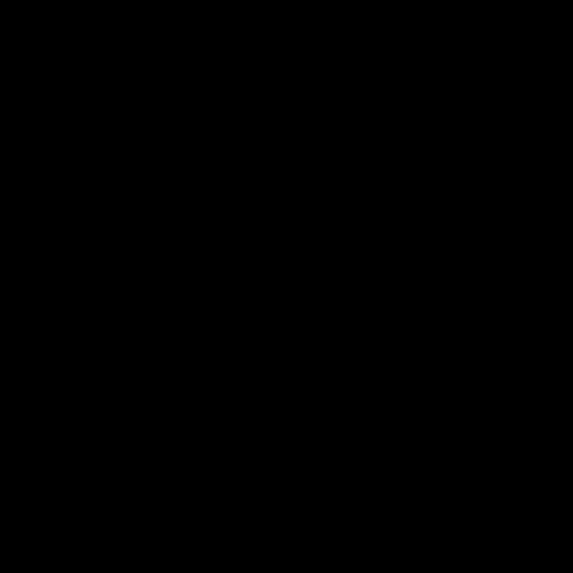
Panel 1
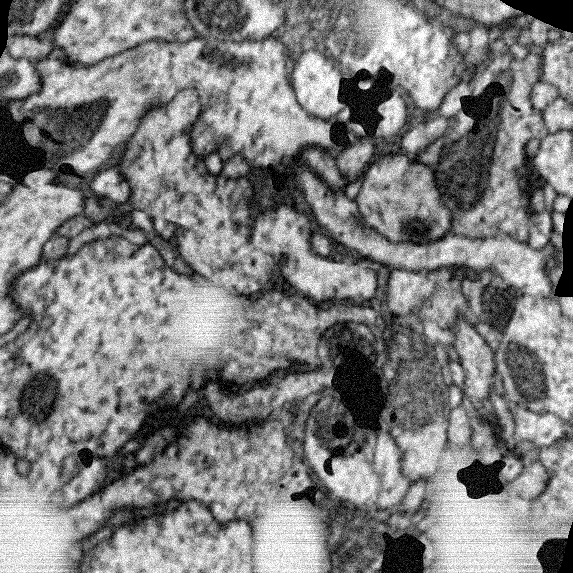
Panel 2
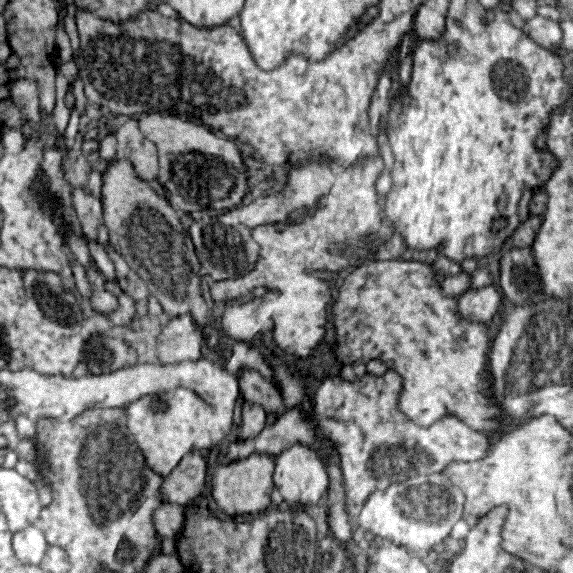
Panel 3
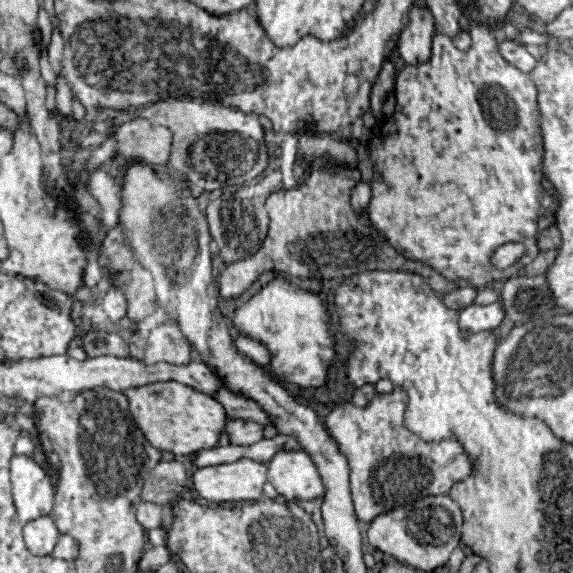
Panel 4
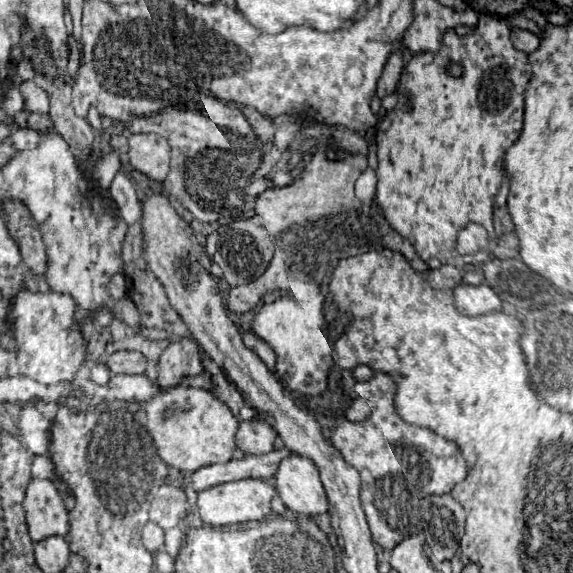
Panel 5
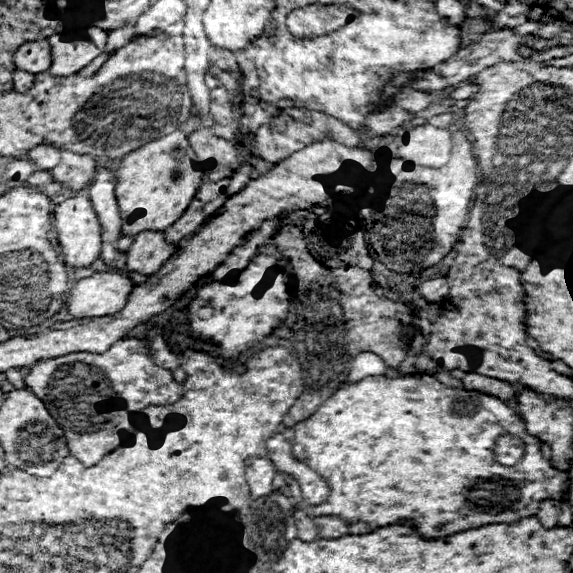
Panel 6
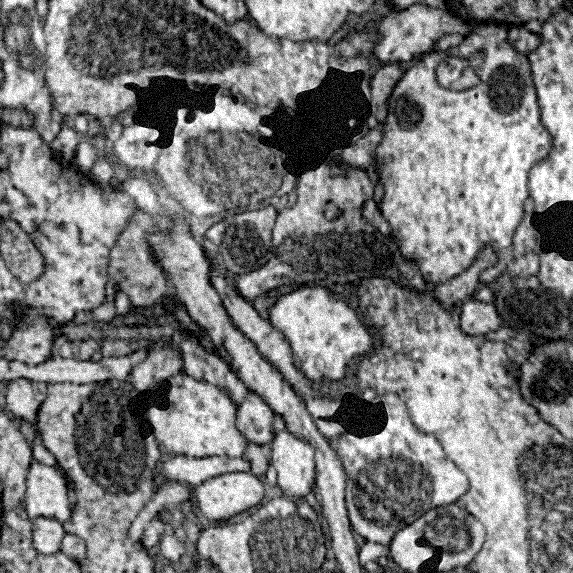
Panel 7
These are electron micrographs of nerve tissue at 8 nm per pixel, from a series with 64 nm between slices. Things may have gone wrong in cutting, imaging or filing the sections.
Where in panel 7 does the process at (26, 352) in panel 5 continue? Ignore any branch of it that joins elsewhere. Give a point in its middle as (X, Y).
(33, 343)

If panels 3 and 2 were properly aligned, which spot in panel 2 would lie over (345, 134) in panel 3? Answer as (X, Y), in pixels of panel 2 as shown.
(203, 433)

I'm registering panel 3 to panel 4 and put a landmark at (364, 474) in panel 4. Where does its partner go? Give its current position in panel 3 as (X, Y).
(356, 457)

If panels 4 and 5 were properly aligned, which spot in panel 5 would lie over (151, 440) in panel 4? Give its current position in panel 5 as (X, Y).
(163, 455)

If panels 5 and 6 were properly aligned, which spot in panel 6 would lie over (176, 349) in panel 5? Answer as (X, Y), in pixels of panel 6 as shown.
(238, 158)

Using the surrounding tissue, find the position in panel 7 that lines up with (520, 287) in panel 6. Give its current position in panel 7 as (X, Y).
(283, 39)

